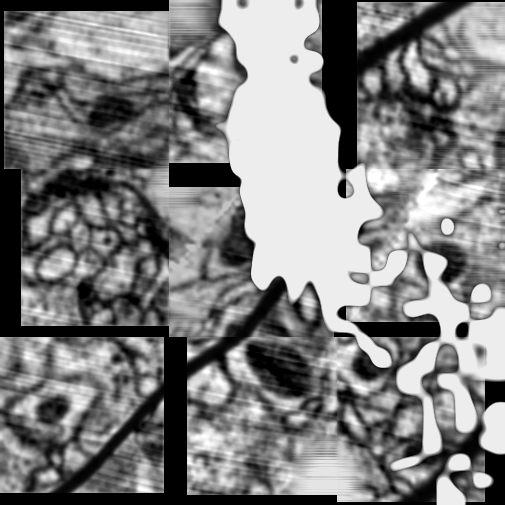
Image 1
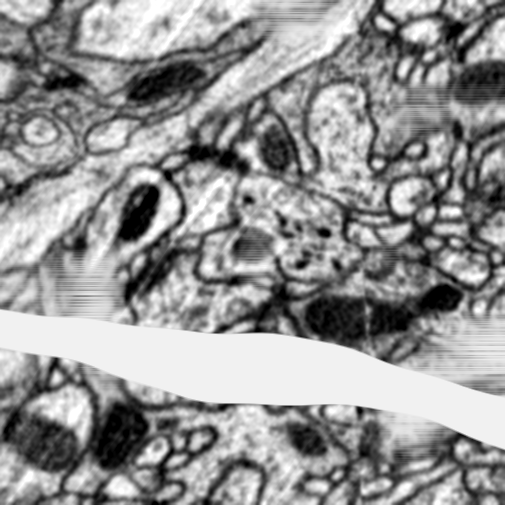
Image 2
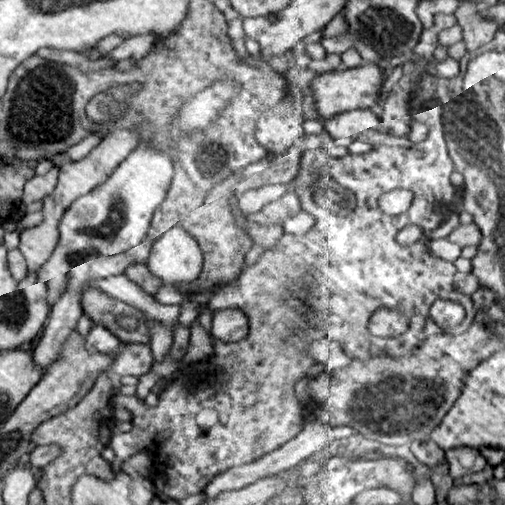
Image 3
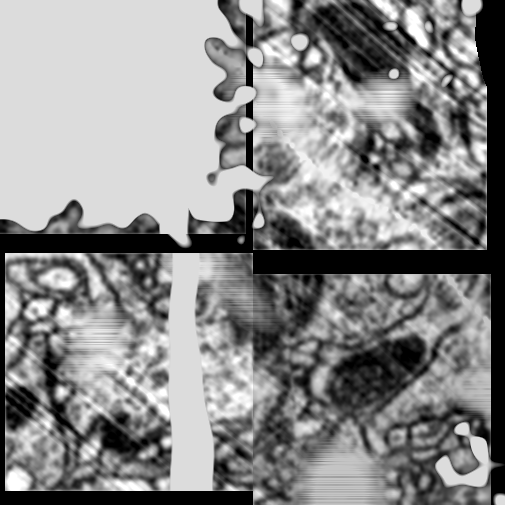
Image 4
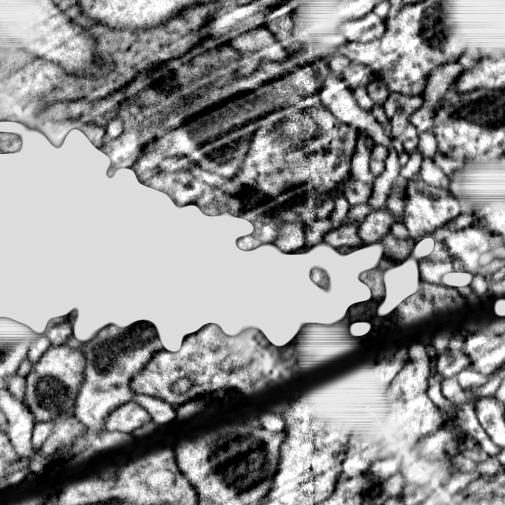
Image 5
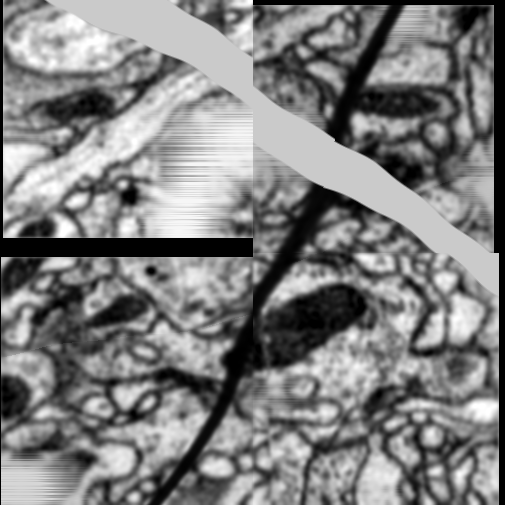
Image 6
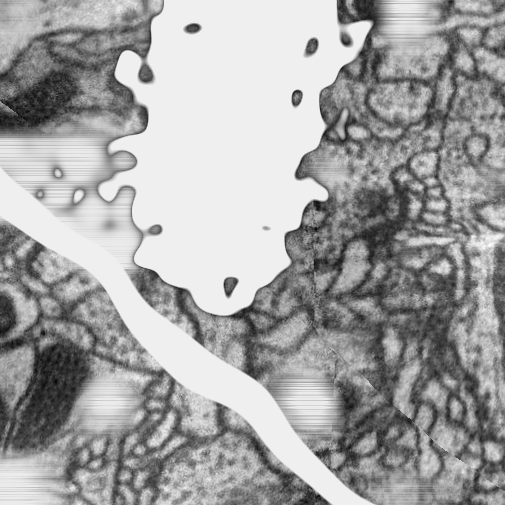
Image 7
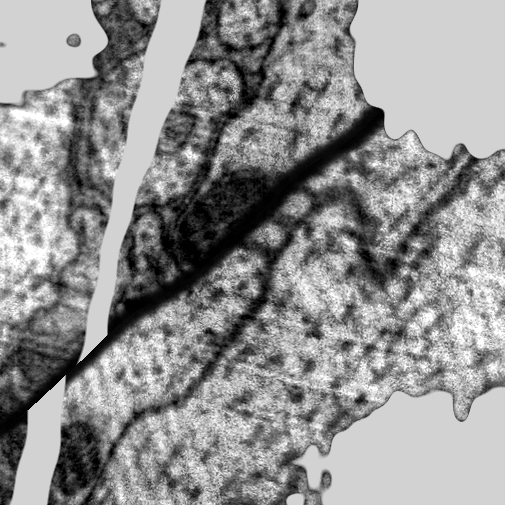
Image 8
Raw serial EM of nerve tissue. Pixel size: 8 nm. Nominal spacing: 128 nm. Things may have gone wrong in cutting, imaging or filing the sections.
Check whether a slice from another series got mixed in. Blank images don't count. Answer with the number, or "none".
8

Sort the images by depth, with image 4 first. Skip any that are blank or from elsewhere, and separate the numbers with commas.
4, 3, 7, 1, 2, 6, 5

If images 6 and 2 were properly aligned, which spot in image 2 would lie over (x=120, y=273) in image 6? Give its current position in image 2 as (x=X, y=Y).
(x=221, y=225)

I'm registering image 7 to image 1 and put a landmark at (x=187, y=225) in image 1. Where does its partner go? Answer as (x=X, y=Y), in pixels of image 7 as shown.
(x=11, y=367)

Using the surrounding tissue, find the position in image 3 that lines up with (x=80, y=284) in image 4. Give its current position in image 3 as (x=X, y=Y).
(x=139, y=326)

